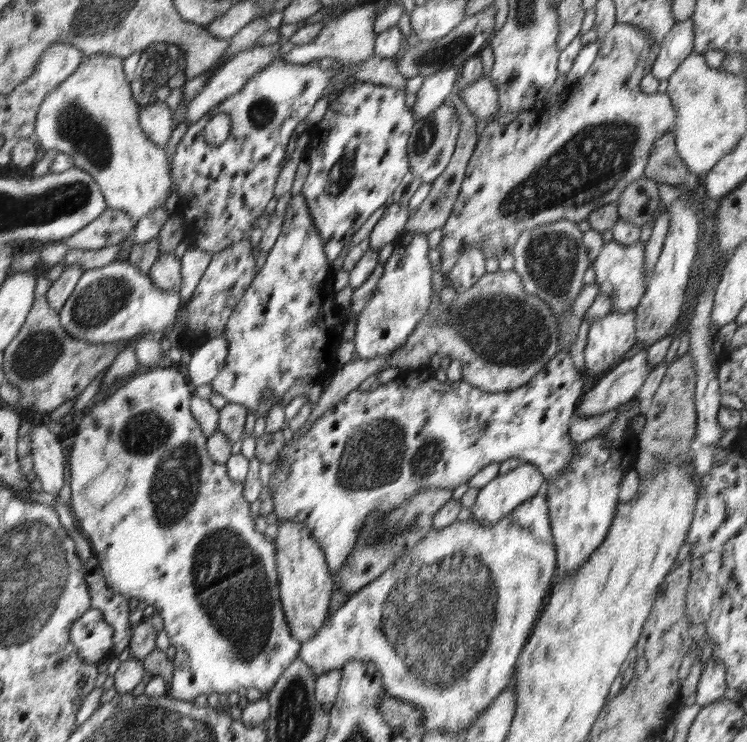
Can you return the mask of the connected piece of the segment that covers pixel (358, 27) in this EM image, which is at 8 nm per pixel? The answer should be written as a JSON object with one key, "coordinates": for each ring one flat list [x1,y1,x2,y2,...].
{"coordinates":[[374,5,352,8,338,17,327,18,321,32,305,45,294,46,288,53,280,55,288,64,306,65,312,60,330,58,342,63,346,67,357,66,364,60,374,56,374,45,377,34,374,33,374,24,380,16,380,11]]}

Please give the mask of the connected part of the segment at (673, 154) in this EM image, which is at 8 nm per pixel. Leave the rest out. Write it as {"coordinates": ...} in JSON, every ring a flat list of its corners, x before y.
{"coordinates":[[673,130,666,131,654,141,644,174,658,184,672,186,692,180,687,166,678,156]]}

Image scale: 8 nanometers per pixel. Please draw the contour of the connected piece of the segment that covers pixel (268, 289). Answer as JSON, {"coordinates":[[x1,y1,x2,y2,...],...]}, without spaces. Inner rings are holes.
{"coordinates":[[302,193,294,197,292,196,289,204,290,207,288,207,285,212,285,219,282,224,282,229,280,230,280,235,270,249,266,262,256,273,254,280,252,280,250,286,246,288,242,298,240,298,238,304,236,304,229,316,228,322,223,330,223,335,228,341,228,354,226,355,224,366,211,382,214,392,218,392,218,394,224,396,229,402,243,404,248,409,248,412,252,412,256,418,257,416,267,416,268,412,270,412,270,408,272,408,274,404,280,404,284,398,284,394,290,390,290,387,298,378,310,376,310,378,321,380,330,374,331,370,334,369,334,362,336,362,336,351,340,347,341,335,339,332,345,324,343,314,336,309,334,296,328,297,326,295,325,281,326,276,328,276,328,271,331,269,331,264,325,255,322,239,314,227,314,221,312,221,312,217,310,216,305,196],[265,388,270,388,270,390,272,390,272,397,270,397,268,401,260,401,259,396]]}

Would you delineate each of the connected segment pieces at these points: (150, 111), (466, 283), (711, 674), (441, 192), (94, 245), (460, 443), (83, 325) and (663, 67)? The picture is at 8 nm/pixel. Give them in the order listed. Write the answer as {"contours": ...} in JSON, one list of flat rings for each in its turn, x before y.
{"contours":[[[163,101,139,108,139,123,145,135,154,144,167,148,168,140,174,129,173,111]],[[467,248,458,257,456,264,447,272,447,282,457,293,464,292,486,273,484,253,477,248]],[[712,656,703,664,695,704,702,708,724,699,726,688,725,666]],[[459,75,459,80,456,81,455,88,444,102,448,106,454,108,456,114,460,117,460,130,453,155,449,160,448,166,444,169,444,172,442,172,434,182,431,182,430,192,424,199,424,202,421,202,418,208,415,208,409,213,405,233,428,234,433,230,440,229,447,225,448,217,451,215,454,203,459,195,465,177,466,167,468,166,468,161,470,160,479,139,476,134,477,118,469,111,469,108,460,96,458,96,459,86,462,82,463,80]],[[108,207,85,228,62,241,66,243,68,250,98,250,105,246,118,245,134,231,136,223,130,217,122,211]],[[558,348,553,358,549,360,549,363,544,368,541,368,528,383,508,392,486,392,463,380,448,383,440,379,440,372,429,367,402,371,397,377,388,381,386,384,378,386,372,392,359,391,358,389,353,390,340,403,330,407,324,415,319,416,320,420,316,424,310,425,310,429,312,430,308,434,304,434,296,442,290,442,288,444,287,441,279,453,277,458,280,459,280,462,275,464,276,468,274,468,272,476,270,476,270,482,268,482,272,501,274,501,273,510,277,514,277,522,282,524,287,520,293,520,308,527,312,531,314,540,318,542,324,552,331,576,335,576,342,569,342,565,346,563,346,557,352,553,352,549,356,544,360,531,364,528,368,515,372,514,375,509,379,509,381,514,388,514,394,508,412,499,420,489,436,488,454,490,462,485,462,483,468,483,478,471,488,466,488,464,500,464,510,458,518,458,522,463,531,463,547,480,551,476,564,471,564,468,568,467,568,464,572,461,572,456,574,456,576,445,570,442,568,432,572,425,570,419,573,417,572,414,574,414,575,406,577,406,576,402,578,402,578,398,583,394,583,376,585,376,583,370,578,370,574,367,570,354]],[[129,260,114,261,83,271,59,316,62,327,72,338,106,344,174,324,180,303,179,293,156,288,150,277]],[[691,19,674,24,661,42,660,51,651,69,659,82,670,79,682,61,694,51,694,31]]]}

